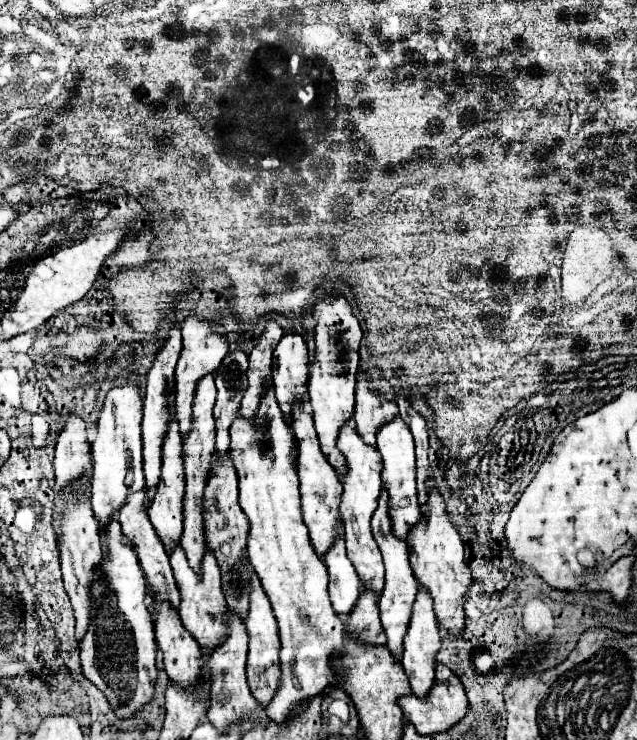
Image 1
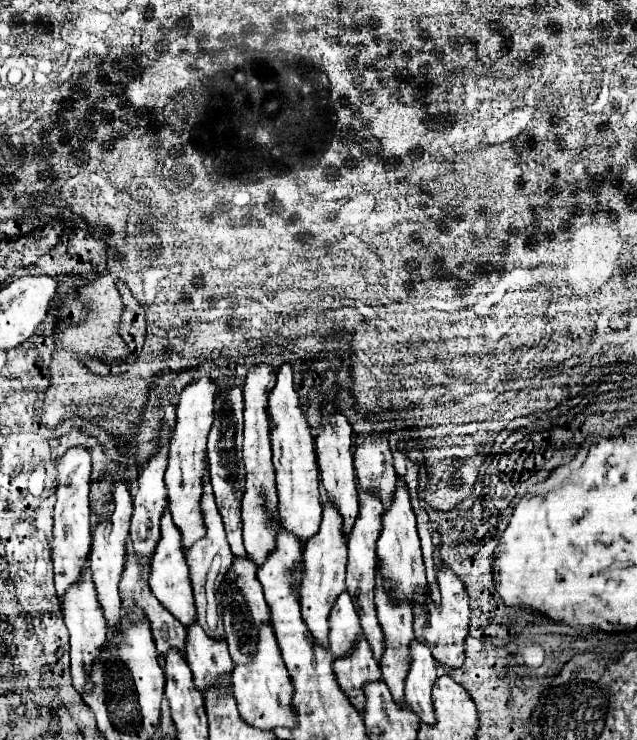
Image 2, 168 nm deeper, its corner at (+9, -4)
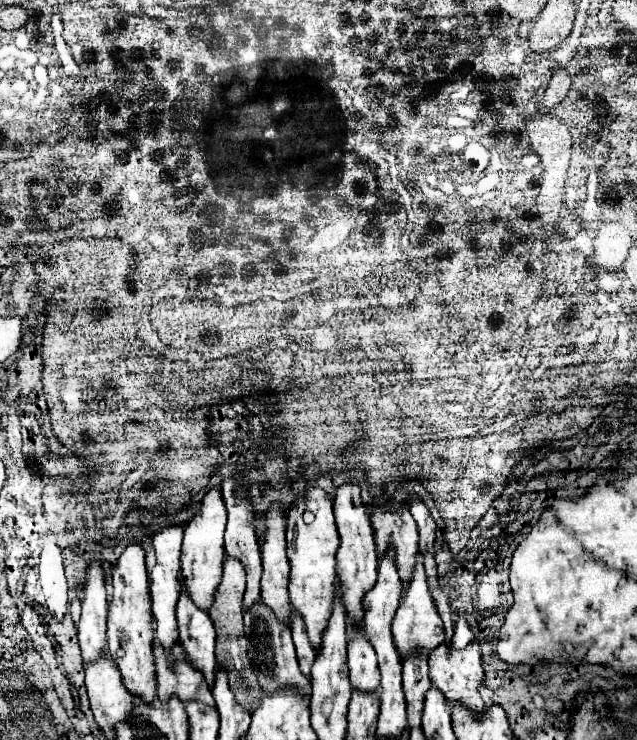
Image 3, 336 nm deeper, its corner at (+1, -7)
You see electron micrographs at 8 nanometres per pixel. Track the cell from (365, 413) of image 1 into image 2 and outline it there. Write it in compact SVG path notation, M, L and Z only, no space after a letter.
M370 433L370 435L356 435L356 445L358 449L354 449L354 469L356 469L356 477L360 481L362 489L374 489L384 507L390 503L390 493L394 491L394 481L396 481L396 471L392 467L392 453L388 449L388 435L386 433Z

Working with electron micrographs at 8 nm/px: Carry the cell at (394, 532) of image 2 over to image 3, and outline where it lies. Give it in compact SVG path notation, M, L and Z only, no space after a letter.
M418 554L412 582L402 592L400 606L398 606L394 622L392 622L392 632L394 632L394 644L400 650L398 652L400 660L406 660L406 656L416 656L418 652L430 654L438 644L444 642L444 626L442 626L442 620L440 620L438 612L436 612L434 600L432 600L432 596L428 592L428 582L426 582L424 566L422 566L422 554Z

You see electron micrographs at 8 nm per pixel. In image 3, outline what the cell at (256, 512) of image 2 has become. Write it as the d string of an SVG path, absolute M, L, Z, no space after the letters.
M278 504L272 506L264 514L266 518L266 538L260 544L262 548L262 602L274 610L278 620L282 624L290 626L290 618L294 616L292 604L288 600L288 574L290 574L290 564L286 558L286 540L284 540L284 530L286 530L286 514Z

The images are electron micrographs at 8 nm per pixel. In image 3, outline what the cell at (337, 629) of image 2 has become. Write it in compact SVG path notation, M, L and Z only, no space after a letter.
M350 626L348 630L348 668L352 688L362 688L362 692L378 690L378 662L372 644L366 640L362 628Z

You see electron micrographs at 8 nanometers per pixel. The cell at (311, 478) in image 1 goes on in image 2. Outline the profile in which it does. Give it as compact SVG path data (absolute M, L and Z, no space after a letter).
M324 497L322 523L318 533L304 543L304 569L306 571L300 589L302 617L314 639L322 645L328 645L328 613L338 593L344 591L344 573L346 573L346 533L342 529L342 515L328 497Z

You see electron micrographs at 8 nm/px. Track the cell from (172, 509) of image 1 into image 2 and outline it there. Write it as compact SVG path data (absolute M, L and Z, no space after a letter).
M166 509L166 513L162 513L160 539L158 539L156 551L154 551L154 555L152 555L152 575L150 575L148 583L150 583L152 593L158 597L158 601L160 601L166 609L170 609L170 613L174 613L174 617L178 617L184 627L188 627L190 623L196 621L196 607L194 607L192 585L190 585L186 561L184 561L182 535L180 535L180 529L174 525L174 521L172 521L168 509Z

